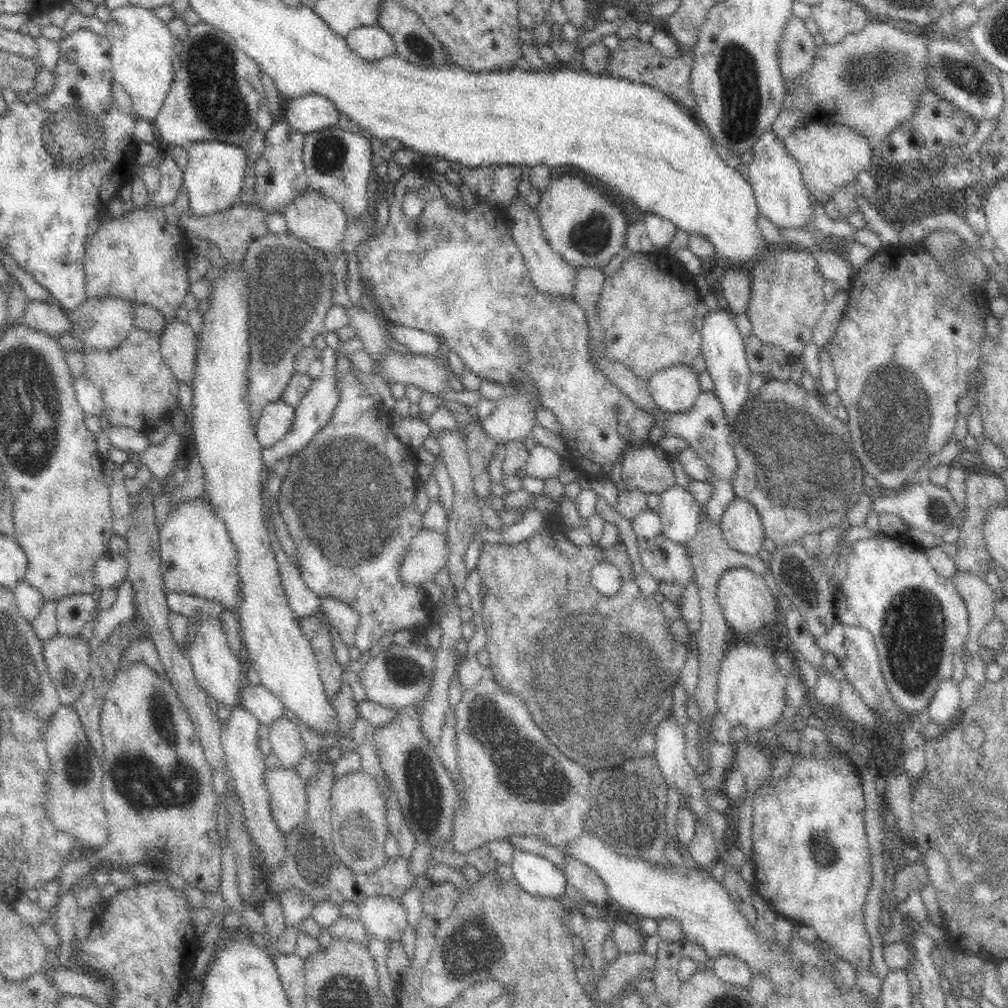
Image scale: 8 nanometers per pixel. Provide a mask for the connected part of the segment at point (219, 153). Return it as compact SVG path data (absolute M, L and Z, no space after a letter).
M200 141L188 146L189 158L183 171L183 186L189 196L190 210L198 216L222 212L236 203L247 168L246 149L220 141Z

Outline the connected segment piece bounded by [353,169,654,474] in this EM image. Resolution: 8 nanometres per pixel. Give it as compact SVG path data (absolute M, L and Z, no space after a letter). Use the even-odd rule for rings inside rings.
M405 170L400 180L391 181L387 186L385 194L386 202L388 203L389 219L387 226L382 232L377 233L376 236L367 239L364 243L361 243L353 255L359 265L359 274L363 278L369 278L373 290L375 290L375 297L378 299L380 306L387 315L387 318L394 322L395 325L406 327L410 329L420 330L424 333L434 335L439 338L442 344L448 347L448 350L455 353L460 358L464 367L471 371L481 380L487 379L488 381L496 381L498 385L504 387L504 385L510 385L511 381L518 381L523 376L519 374L519 356L513 354L508 350L508 340L512 340L512 336L522 336L523 340L528 344L530 350L530 361L532 364L528 366L528 379L533 380L534 384L538 387L538 395L540 395L540 401L544 405L544 409L551 411L560 420L560 425L564 428L561 438L564 441L564 445L567 446L566 455L573 459L576 459L576 464L590 472L590 474L609 474L612 471L612 462L616 460L616 456L621 454L624 448L630 448L632 443L638 443L642 441L649 432L654 428L653 419L646 412L643 412L639 407L632 402L632 400L624 395L624 392L620 388L616 387L612 382L608 381L608 378L600 368L590 363L588 345L589 345L589 326L584 309L580 306L580 303L573 296L560 296L559 294L548 294L547 292L540 292L535 284L532 282L531 276L528 274L525 260L518 247L514 244L510 231L506 229L504 224L504 218L500 214L496 214L492 208L488 205L488 201L479 202L478 200L473 204L470 209L463 207L456 208L446 201L446 198L440 191L440 188L434 183L434 181L424 180L422 174L415 171ZM408 190L418 190L418 194L424 198L423 214L417 219L412 220L404 215L402 210L402 202L406 192Z

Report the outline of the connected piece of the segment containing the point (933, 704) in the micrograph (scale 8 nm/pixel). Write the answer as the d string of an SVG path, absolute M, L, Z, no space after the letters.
M944 678L937 691L934 692L926 710L933 723L949 727L958 723L962 717L962 712L958 706L960 706L959 683L951 678Z

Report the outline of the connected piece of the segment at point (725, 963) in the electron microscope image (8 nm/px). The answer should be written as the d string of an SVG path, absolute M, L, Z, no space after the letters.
M722 952L715 958L713 966L715 974L730 985L740 985L749 989L753 970L733 952Z

